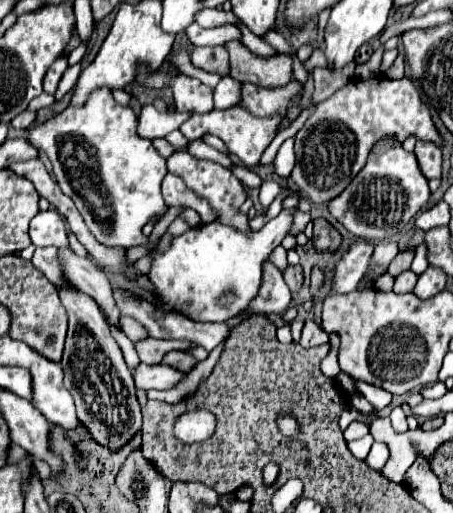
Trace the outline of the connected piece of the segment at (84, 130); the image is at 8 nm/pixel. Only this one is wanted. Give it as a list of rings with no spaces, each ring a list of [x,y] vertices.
[[[101,87],[89,97],[85,107],[67,107],[45,123],[27,129],[29,143],[47,153],[53,163],[53,173],[59,187],[75,201],[95,239],[105,245],[145,245],[147,237],[141,231],[143,225],[165,211],[165,203],[161,197],[161,181],[167,175],[165,159],[157,153],[149,139],[137,133],[137,125],[139,119],[135,111],[131,107],[115,103],[111,89]]]

